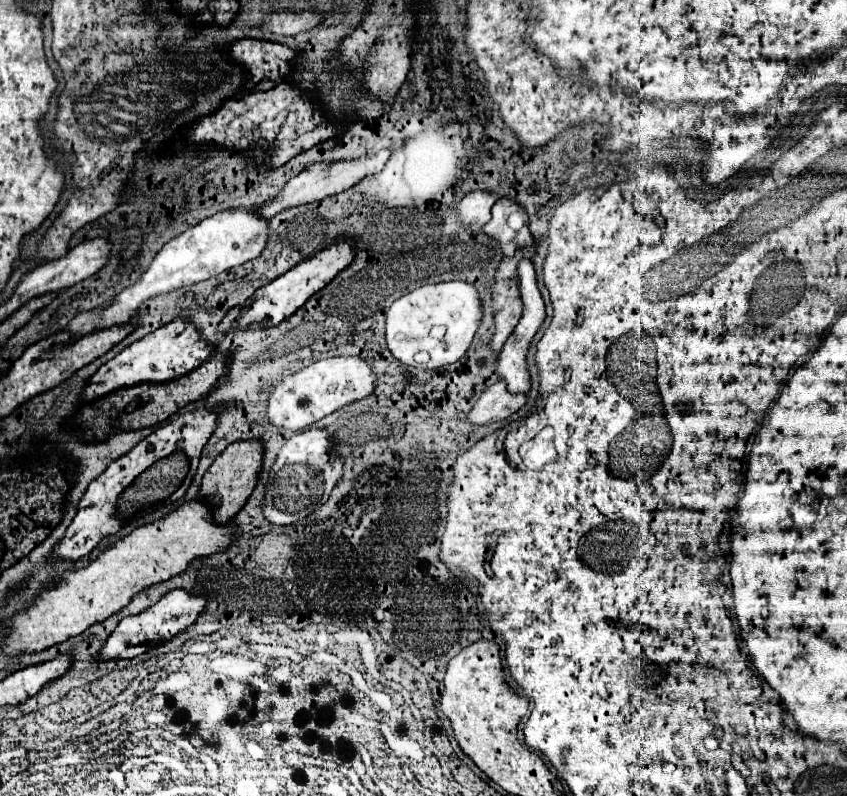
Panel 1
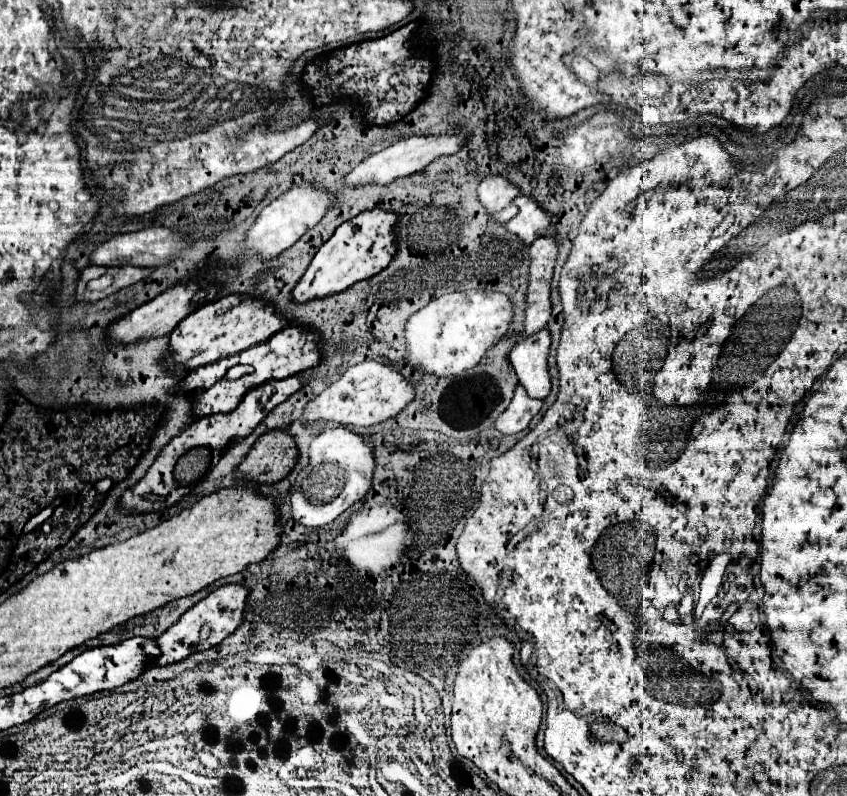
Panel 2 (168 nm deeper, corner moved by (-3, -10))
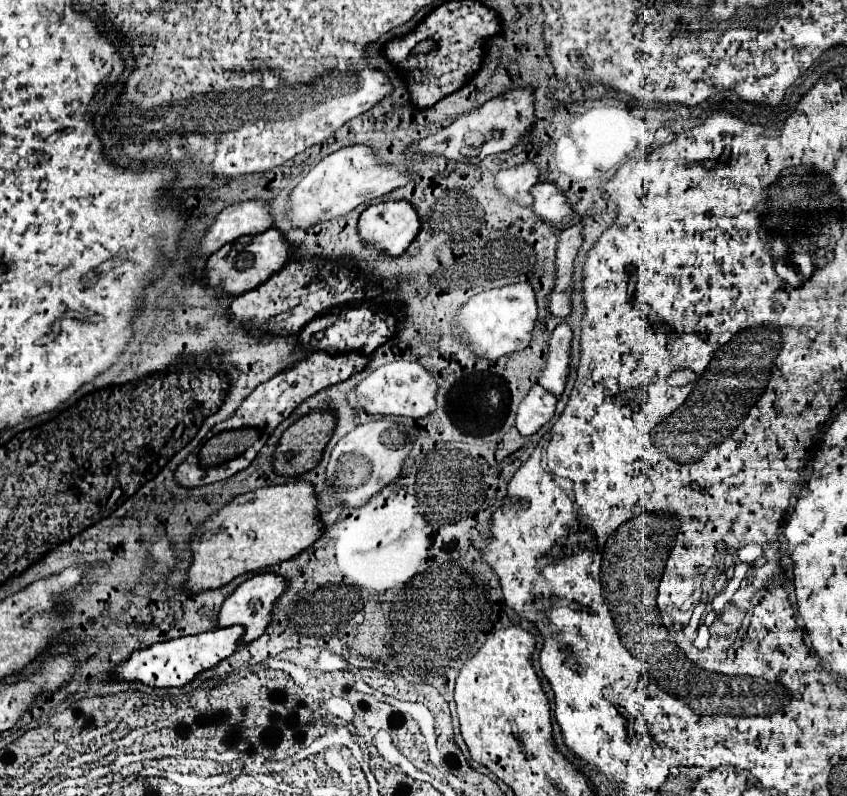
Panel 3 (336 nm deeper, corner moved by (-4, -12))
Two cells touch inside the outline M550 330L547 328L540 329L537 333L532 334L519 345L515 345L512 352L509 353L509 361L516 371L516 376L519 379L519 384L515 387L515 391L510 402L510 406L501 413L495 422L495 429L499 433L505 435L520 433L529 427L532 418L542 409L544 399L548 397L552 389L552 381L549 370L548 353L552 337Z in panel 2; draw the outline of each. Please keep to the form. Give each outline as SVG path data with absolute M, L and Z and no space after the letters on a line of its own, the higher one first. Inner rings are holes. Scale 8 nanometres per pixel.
M540 329L519 345L515 345L509 353L509 361L516 371L519 385L522 385L532 398L544 400L551 393L552 381L548 371L548 353L552 343L550 336L550 330Z
M518 384L515 387L510 406L497 417L495 429L504 436L520 433L529 427L530 421L543 405L543 399L528 396L526 389Z

